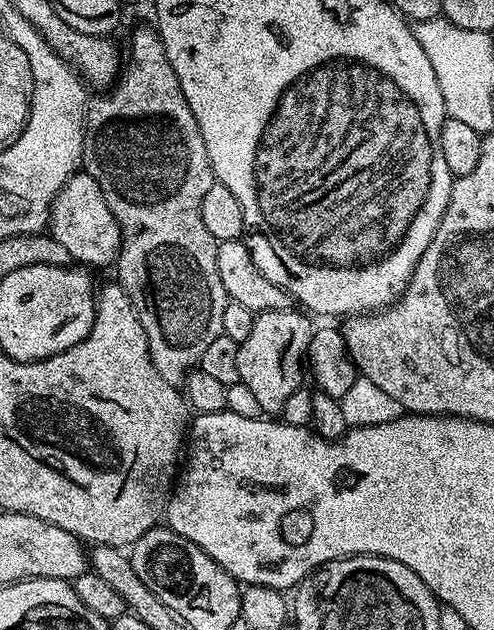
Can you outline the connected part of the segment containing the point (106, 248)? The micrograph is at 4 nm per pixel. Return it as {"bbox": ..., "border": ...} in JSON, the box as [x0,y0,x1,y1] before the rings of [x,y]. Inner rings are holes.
{"bbox":[49,172,123,268],"border":[[[86,172],[72,174],[71,179],[61,188],[61,192],[57,192],[51,205],[49,233],[57,240],[57,244],[68,250],[72,260],[87,268],[114,267],[119,249],[123,246],[121,228],[113,212],[109,212],[109,204],[105,204],[105,192],[101,192],[101,184],[97,184],[97,180],[93,180],[93,176]]]}

